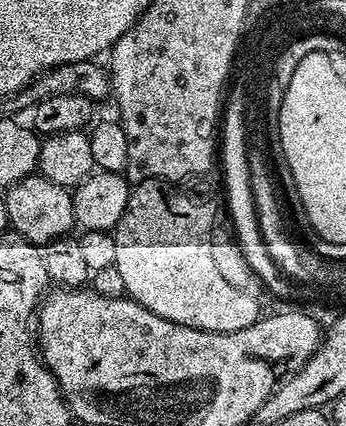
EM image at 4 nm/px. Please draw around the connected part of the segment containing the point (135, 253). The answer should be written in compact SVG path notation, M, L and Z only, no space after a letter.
M142 179L130 191L127 210L113 232L115 238L115 273L129 299L139 302L151 314L167 318L176 324L208 332L234 332L251 326L262 315L258 297L243 294L219 274L212 254L213 225L219 219L217 204L205 192L192 192L177 182Z

